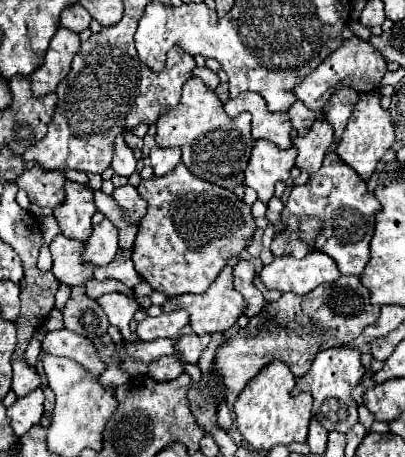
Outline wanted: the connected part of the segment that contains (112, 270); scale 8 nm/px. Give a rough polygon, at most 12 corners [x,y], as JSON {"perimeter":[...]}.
{"perimeter":[[119,249],[107,267],[95,269],[95,277],[133,277],[143,281],[133,269],[133,249]]}

